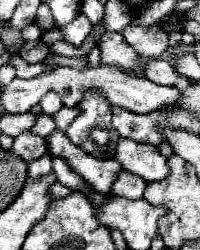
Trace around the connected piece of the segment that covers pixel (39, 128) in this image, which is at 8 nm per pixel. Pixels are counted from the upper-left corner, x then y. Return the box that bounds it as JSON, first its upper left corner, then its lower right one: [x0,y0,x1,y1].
[31,113,55,137]

